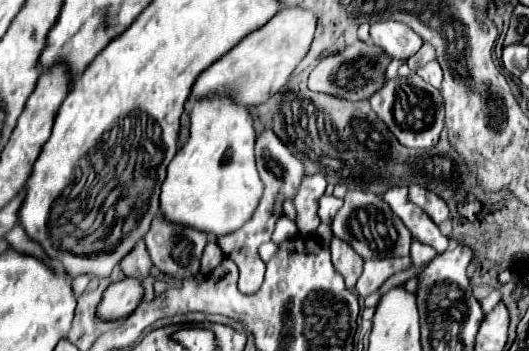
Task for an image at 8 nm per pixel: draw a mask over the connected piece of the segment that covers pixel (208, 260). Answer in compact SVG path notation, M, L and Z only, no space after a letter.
M211 239L211 241L207 243L203 255L201 255L201 273L203 273L203 275L209 275L221 261L223 261L223 253L221 253L221 249L215 245L215 241Z

